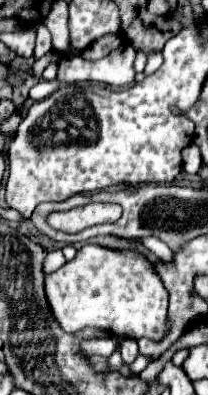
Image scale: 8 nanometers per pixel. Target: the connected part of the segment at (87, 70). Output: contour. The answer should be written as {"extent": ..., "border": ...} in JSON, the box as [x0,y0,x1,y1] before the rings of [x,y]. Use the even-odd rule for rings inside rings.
{"extent":[57,42,135,86],"border":[[[129,42],[103,56],[101,60],[85,60],[81,56],[63,56],[59,62],[57,80],[63,84],[99,82],[107,86],[131,86],[135,82],[133,70],[135,52]]]}

